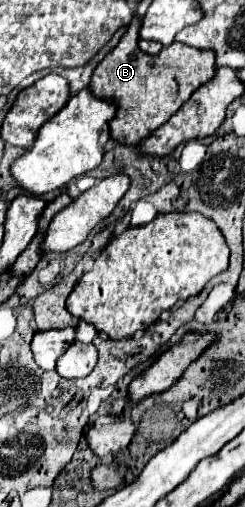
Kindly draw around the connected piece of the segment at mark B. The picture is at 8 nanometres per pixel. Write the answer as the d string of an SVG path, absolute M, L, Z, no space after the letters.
M128 28L118 46L96 66L88 88L100 100L116 104L116 114L108 122L110 138L120 144L136 146L150 136L150 132L162 126L200 84L206 84L206 80L214 76L214 68L214 52L198 50L180 42L150 56L138 46L138 28Z

